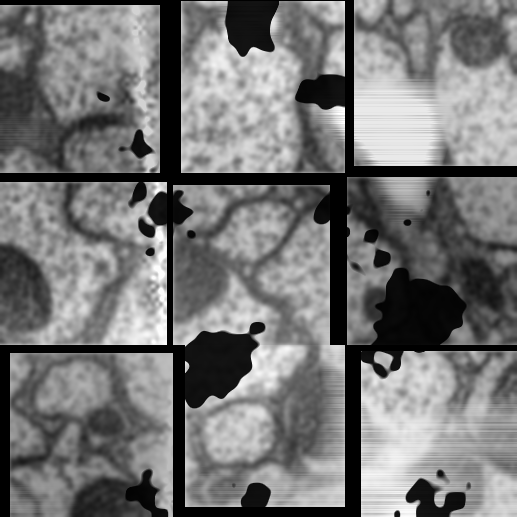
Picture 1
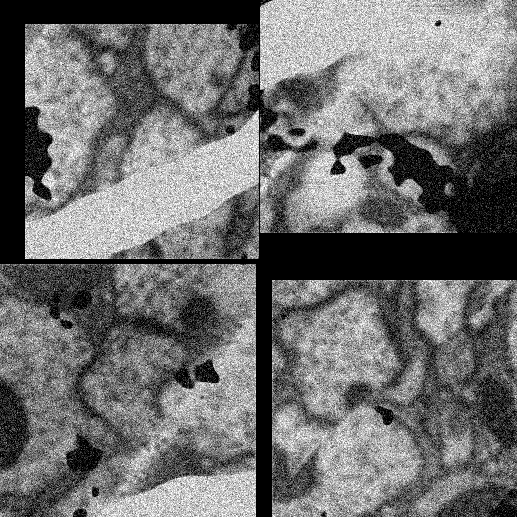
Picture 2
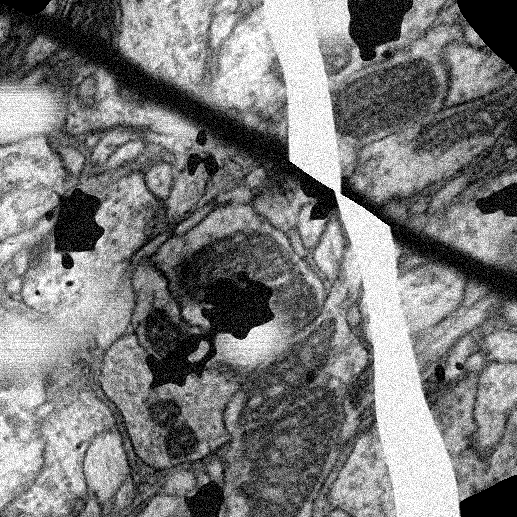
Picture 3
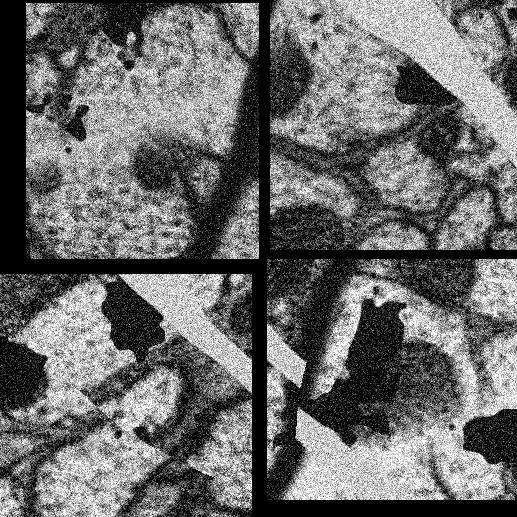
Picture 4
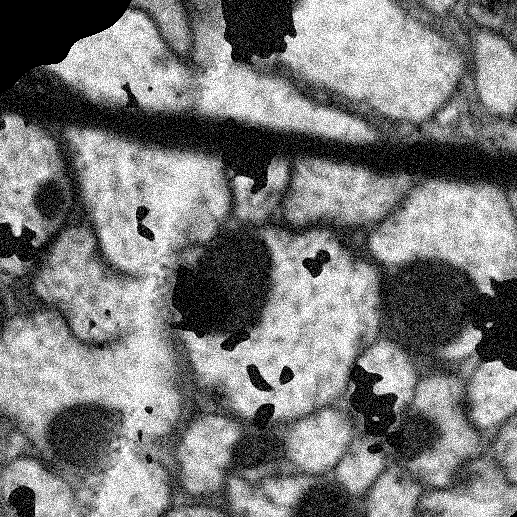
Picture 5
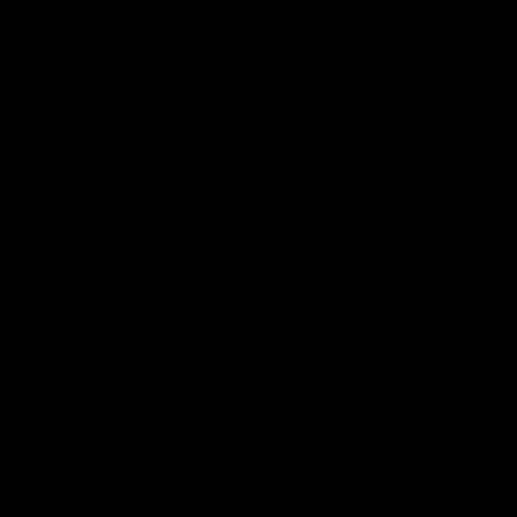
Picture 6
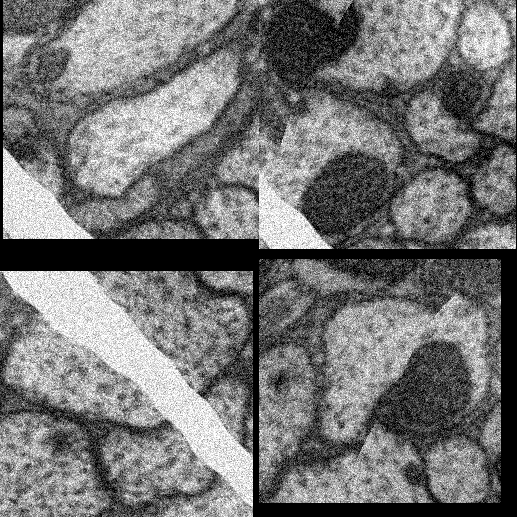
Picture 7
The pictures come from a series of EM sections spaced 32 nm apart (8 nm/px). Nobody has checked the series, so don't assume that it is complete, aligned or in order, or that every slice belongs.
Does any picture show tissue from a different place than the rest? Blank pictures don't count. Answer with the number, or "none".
3

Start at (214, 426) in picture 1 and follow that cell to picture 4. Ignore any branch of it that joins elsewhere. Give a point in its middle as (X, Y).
(471, 467)

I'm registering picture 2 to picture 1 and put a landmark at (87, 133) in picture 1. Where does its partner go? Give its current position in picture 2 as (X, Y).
(138, 330)

